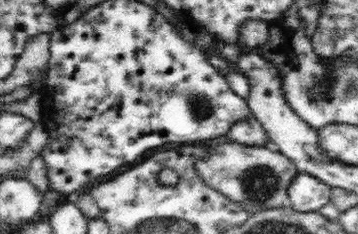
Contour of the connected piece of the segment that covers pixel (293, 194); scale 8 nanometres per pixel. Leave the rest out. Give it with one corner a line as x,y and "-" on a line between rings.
299,173
287,188
289,206
299,212
318,211
331,200
331,190
322,180

